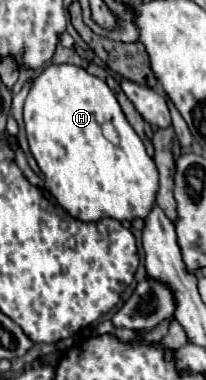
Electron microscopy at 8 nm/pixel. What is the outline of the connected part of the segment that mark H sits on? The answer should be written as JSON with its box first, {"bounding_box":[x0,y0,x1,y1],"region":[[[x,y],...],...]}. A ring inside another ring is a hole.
{"bounding_box":[24,64,158,222],"region":[[[50,64],[30,88],[24,104],[24,124],[30,152],[44,174],[44,186],[70,216],[82,222],[94,222],[104,216],[130,222],[134,218],[146,218],[150,214],[152,206],[156,204],[158,170],[154,166],[154,160],[146,154],[142,140],[120,110],[114,92],[104,80],[88,74],[84,68],[74,64]],[[104,122],[112,122],[112,126],[116,128],[120,138],[118,146],[104,138]]]}

